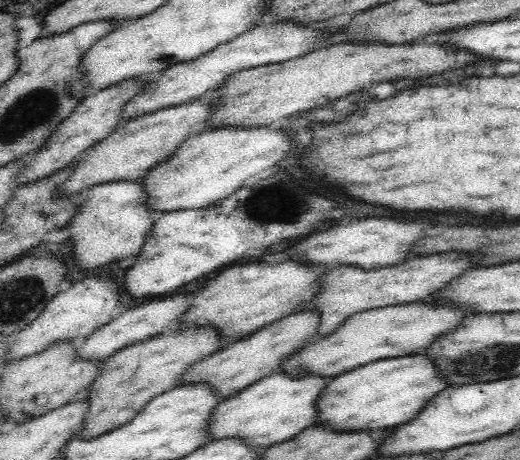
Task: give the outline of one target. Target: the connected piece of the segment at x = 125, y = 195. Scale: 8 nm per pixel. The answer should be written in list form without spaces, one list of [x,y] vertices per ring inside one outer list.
[[[119,180],[94,185],[82,195],[78,212],[72,216],[66,228],[72,231],[75,254],[72,263],[83,268],[102,266],[106,262],[138,254],[154,229],[154,222],[161,214],[148,205],[148,195],[144,191],[144,181]]]

